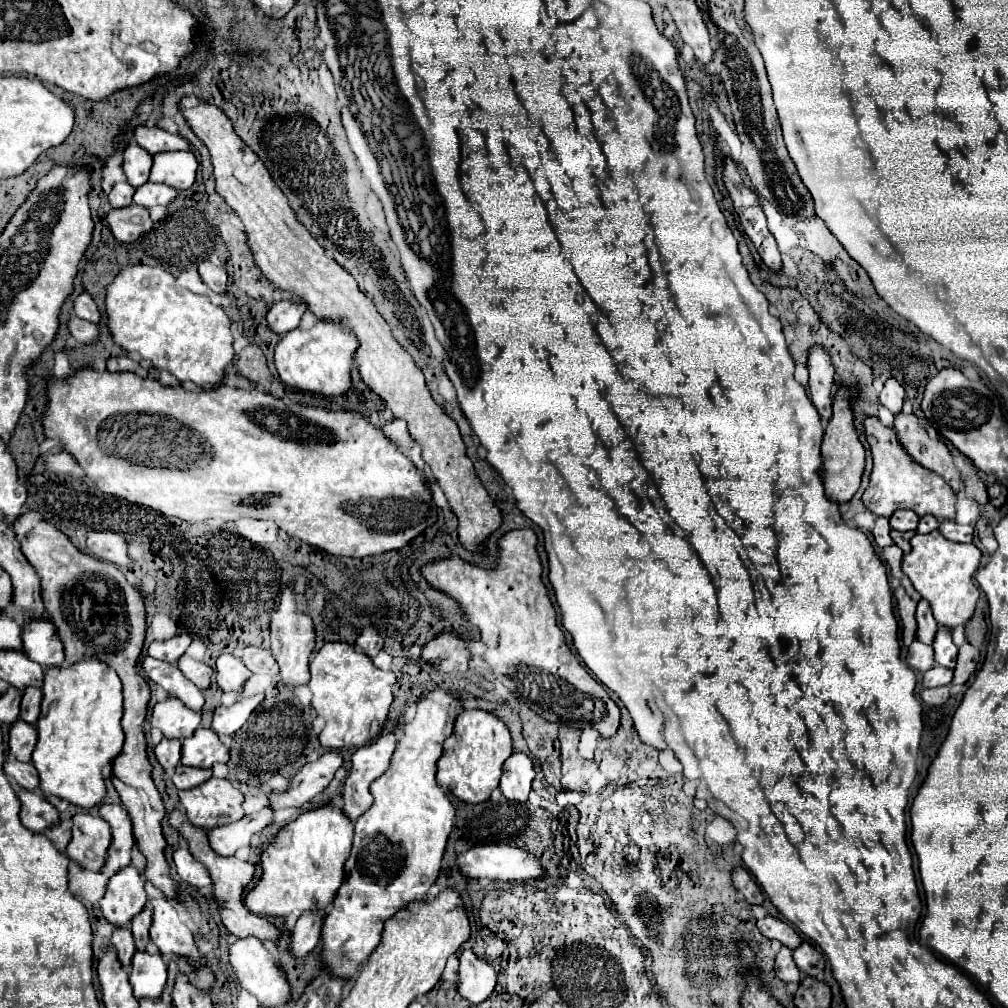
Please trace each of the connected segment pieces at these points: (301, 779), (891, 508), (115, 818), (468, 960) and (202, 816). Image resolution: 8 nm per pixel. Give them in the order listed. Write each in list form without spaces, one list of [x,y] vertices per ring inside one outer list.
[[[326,753],[316,763],[306,763],[290,783],[286,793],[274,793],[270,799],[270,807],[284,809],[284,807],[302,807],[306,801],[314,799],[322,793],[328,783],[332,781],[336,769],[344,763],[340,753]]]
[[[866,417],[864,427],[866,427],[866,439],[870,443],[872,457],[874,457],[870,483],[862,495],[866,509],[870,509],[874,515],[884,515],[884,517],[890,517],[896,509],[910,509],[918,513],[920,517],[930,513],[942,521],[954,519],[956,517],[956,493],[950,489],[950,485],[936,473],[916,463],[906,453],[902,443],[898,443],[898,435],[894,429],[884,427],[874,417]]]
[[[100,805],[100,817],[112,829],[112,849],[108,855],[108,865],[104,865],[104,875],[116,875],[120,869],[130,865],[132,849],[134,849],[134,835],[132,835],[132,821],[130,815],[122,805]]]
[[[472,949],[462,951],[458,967],[458,993],[470,1003],[480,1003],[488,999],[496,985],[496,971],[478,959]]]
[[[208,779],[208,783],[178,791],[188,821],[204,829],[234,823],[244,817],[244,797],[228,779]]]

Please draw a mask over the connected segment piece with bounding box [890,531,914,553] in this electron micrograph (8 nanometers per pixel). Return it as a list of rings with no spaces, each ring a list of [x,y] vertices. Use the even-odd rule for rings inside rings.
[[[892,531],[890,533],[890,537],[894,539],[894,543],[904,551],[904,553],[908,553],[908,549],[910,549],[910,537],[912,537],[914,533],[900,533],[900,531]]]

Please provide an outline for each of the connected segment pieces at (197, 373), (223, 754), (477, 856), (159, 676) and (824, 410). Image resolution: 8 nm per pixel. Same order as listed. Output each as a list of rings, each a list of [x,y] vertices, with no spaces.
[[[128,265],[106,285],[106,327],[112,341],[128,353],[138,355],[142,361],[152,363],[156,369],[166,369],[178,377],[180,383],[194,383],[196,387],[218,385],[224,377],[224,367],[232,361],[232,333],[230,319],[222,307],[210,303],[208,297],[190,293],[176,285],[172,273],[160,267]]]
[[[196,729],[196,733],[184,739],[182,745],[182,765],[188,767],[212,767],[214,763],[226,763],[230,759],[230,749],[212,729]]]
[[[512,845],[470,847],[464,853],[458,853],[456,863],[458,863],[460,873],[470,879],[484,877],[490,881],[528,881],[528,879],[538,879],[544,873],[540,861],[534,855],[530,855],[518,847],[512,847]]]
[[[146,657],[142,661],[142,675],[146,679],[154,681],[156,685],[164,687],[172,697],[180,699],[190,709],[194,709],[194,711],[202,709],[202,705],[204,705],[202,691],[192,681],[188,681],[176,665],[170,665],[170,663],[160,661],[160,659]]]
[[[812,345],[808,349],[808,389],[814,407],[818,409],[822,419],[830,419],[832,415],[832,387],[834,387],[834,367],[824,345]]]

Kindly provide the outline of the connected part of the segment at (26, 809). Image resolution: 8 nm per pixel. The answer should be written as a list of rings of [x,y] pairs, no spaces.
[[[20,789],[18,791],[20,799],[20,821],[26,829],[32,829],[34,833],[42,833],[46,827],[58,823],[58,811],[56,807],[46,801],[42,795],[30,791],[30,789]]]

